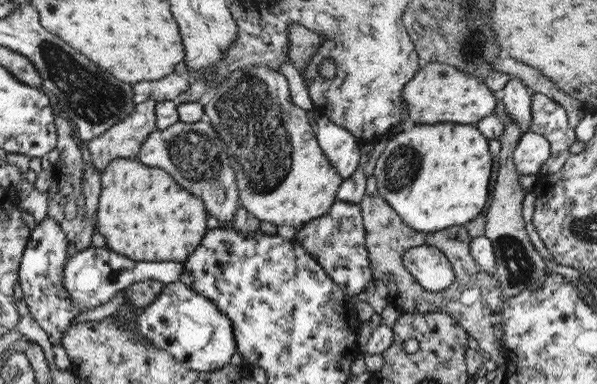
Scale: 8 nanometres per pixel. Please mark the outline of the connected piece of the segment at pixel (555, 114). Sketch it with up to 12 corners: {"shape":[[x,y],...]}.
{"shape":[[531,92],[527,130],[550,145],[542,172],[555,173],[576,140],[563,108]]}

